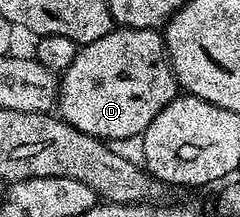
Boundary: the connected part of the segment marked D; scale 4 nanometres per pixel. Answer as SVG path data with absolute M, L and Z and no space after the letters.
M117 26L106 37L98 37L98 41L83 44L77 50L74 61L58 79L58 115L68 126L82 133L92 135L96 139L109 140L116 138L143 135L144 131L171 99L178 94L176 76L168 64L164 50L164 39L159 30L147 27Z

